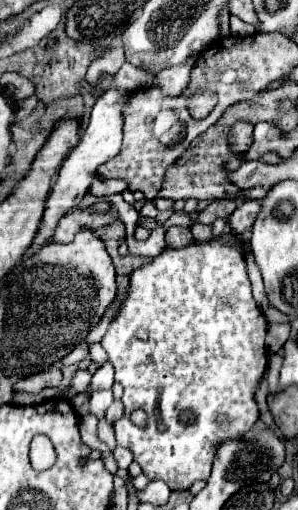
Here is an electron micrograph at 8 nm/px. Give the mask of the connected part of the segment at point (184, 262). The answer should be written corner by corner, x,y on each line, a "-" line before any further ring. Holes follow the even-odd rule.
209,240
209,242
191,242
189,246
179,248
179,250
165,248
159,256
151,258
151,262
133,270
129,294
127,294
117,318
111,322
107,334
103,336
101,346
105,348
105,352
109,356
109,362
115,368
115,382
119,382
123,386
123,398
121,400
125,404
125,416
119,422
115,422
117,444
125,446
133,452
135,462
139,462
139,466
143,468
143,472
149,480
163,480
171,490
187,490
193,482
207,480
211,476
211,466
215,462
219,442
231,440
231,438
243,438
245,434
251,432
251,428
259,420
259,408
257,408
255,392
257,392
259,382
261,382
261,378
265,374
265,368
267,368
265,330
267,330
267,320
265,320
265,316
261,314
261,310
257,308
257,304
253,300
245,256
235,244
221,242
221,240
-
139,328
147,330
147,334
149,334
147,340
137,338
-
137,408
143,408
147,412
147,424
145,426
137,426
129,420
129,414

